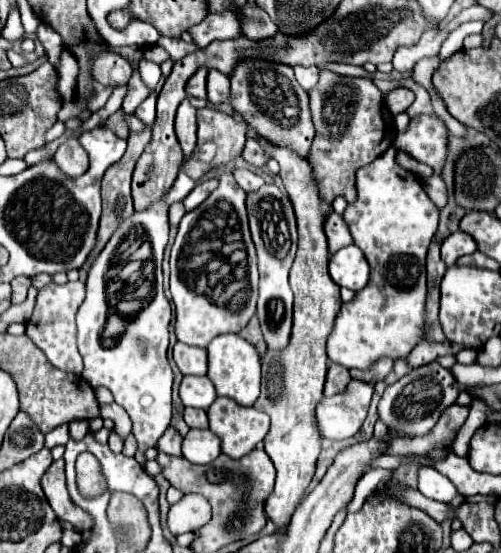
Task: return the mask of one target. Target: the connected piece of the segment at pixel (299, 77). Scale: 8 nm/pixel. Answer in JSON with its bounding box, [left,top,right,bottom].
[294,65,318,91]

